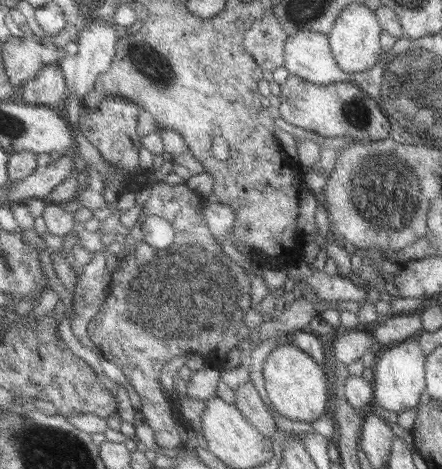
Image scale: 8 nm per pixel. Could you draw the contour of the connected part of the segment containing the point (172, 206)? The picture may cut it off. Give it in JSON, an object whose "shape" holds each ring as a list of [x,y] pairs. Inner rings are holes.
{"shape":[[[164,180],[151,185],[149,199],[140,210],[140,218],[147,219],[151,214],[168,219],[175,228],[175,243],[167,249],[155,249],[144,240],[143,223],[137,223],[133,229],[133,238],[137,247],[129,249],[125,255],[119,255],[117,269],[112,273],[111,291],[103,302],[99,314],[88,326],[91,340],[102,351],[103,357],[115,364],[125,378],[142,398],[143,414],[151,414],[150,428],[154,432],[156,443],[167,449],[184,448],[185,443],[177,432],[177,427],[192,429],[161,390],[161,373],[164,366],[179,355],[187,355],[191,350],[203,355],[205,362],[218,368],[224,368],[229,361],[229,353],[248,339],[245,331],[245,311],[249,309],[249,279],[245,268],[225,254],[221,245],[213,238],[208,222],[204,219],[205,198],[191,190],[187,183],[169,185]]]}

